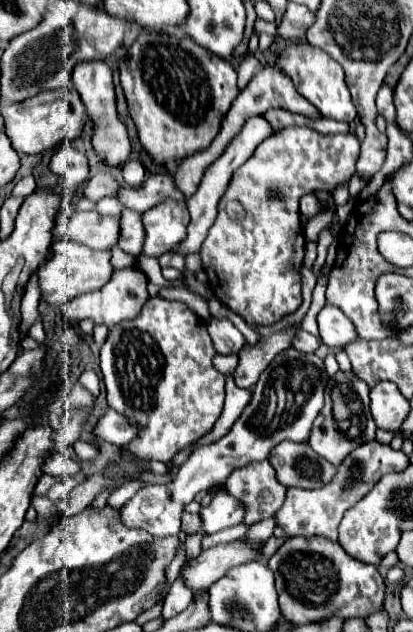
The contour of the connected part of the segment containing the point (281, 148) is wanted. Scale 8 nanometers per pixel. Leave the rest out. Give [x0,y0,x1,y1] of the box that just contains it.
[199,126,359,328]

